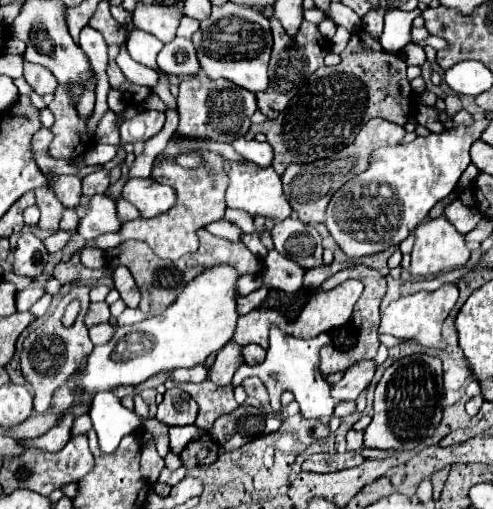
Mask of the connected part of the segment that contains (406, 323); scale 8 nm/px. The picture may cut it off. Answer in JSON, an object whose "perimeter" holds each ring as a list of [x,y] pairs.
{"perimeter":[[[443,285],[437,291],[419,291],[415,295],[401,297],[395,303],[391,303],[387,307],[387,311],[383,313],[379,333],[389,333],[403,341],[415,341],[415,343],[419,343],[423,347],[431,347],[431,349],[445,349],[447,343],[441,335],[441,325],[443,325],[445,317],[451,313],[451,309],[455,307],[457,297],[459,297],[459,291],[455,285]]]}

